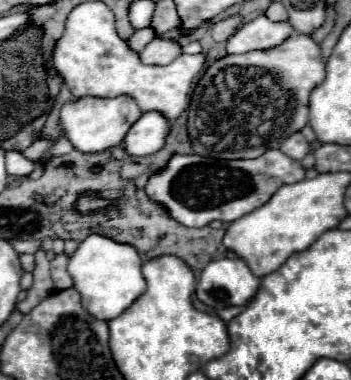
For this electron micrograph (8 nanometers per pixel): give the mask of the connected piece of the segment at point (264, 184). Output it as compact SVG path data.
M269 149L269 153L249 161L213 161L197 155L173 155L165 169L151 175L145 191L153 201L161 201L173 219L187 227L205 227L215 219L233 223L265 205L279 187L301 179L305 179L303 165L279 149Z

